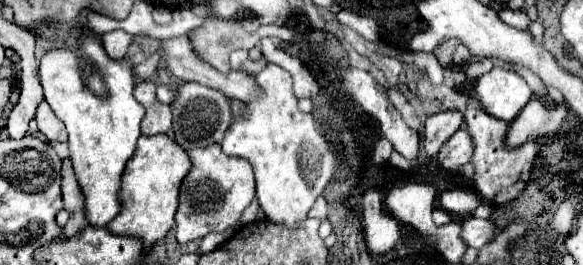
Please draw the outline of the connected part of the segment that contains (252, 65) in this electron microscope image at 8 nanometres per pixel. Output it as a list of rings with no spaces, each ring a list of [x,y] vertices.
[[[264,56],[258,58],[258,60],[250,60],[250,58],[248,58],[248,60],[240,66],[240,70],[246,72],[246,74],[254,74],[254,76],[256,76],[256,74],[262,72],[266,66],[268,66],[268,60],[266,60]]]

